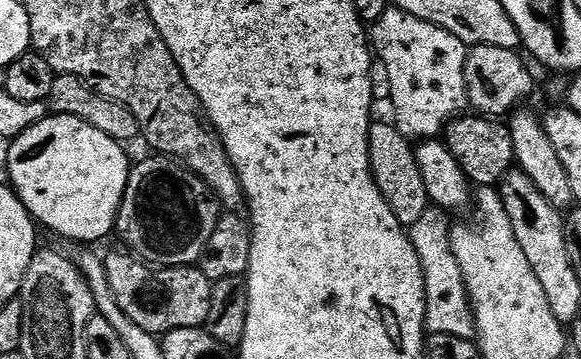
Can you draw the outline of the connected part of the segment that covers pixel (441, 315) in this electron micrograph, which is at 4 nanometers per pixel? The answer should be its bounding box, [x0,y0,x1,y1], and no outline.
[408,205,476,340]

